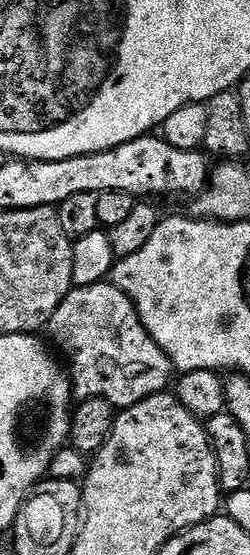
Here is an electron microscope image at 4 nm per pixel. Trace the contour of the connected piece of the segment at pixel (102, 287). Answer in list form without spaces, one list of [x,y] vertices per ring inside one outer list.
[[[114,283],[73,287],[62,306],[54,310],[46,332],[52,335],[51,343],[64,351],[66,364],[68,359],[67,367],[77,401],[89,400],[93,396],[110,402],[113,409],[123,410],[155,392],[165,391],[173,379],[170,358],[166,358],[162,346],[150,338],[130,298]]]

